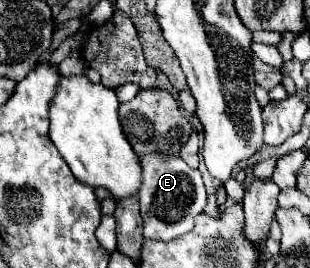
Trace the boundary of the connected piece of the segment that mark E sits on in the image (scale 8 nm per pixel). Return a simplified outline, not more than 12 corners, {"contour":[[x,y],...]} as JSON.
{"contour":[[143,155],[145,239],[171,241],[205,209],[201,173]]}

